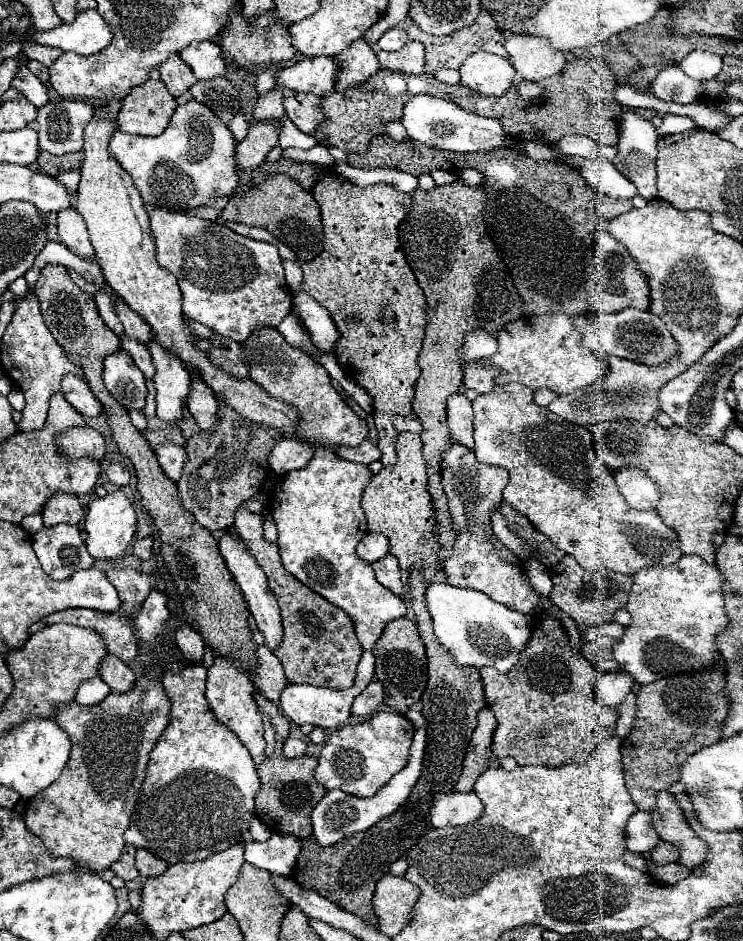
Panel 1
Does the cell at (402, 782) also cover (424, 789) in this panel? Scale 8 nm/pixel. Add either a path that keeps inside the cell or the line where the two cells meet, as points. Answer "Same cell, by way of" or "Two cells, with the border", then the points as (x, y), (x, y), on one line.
Two cells, with the border (371, 827), (378, 824), (385, 817), (391, 816), (391, 813), (394, 813), (410, 797), (411, 789), (415, 786), (422, 773), (426, 733)

